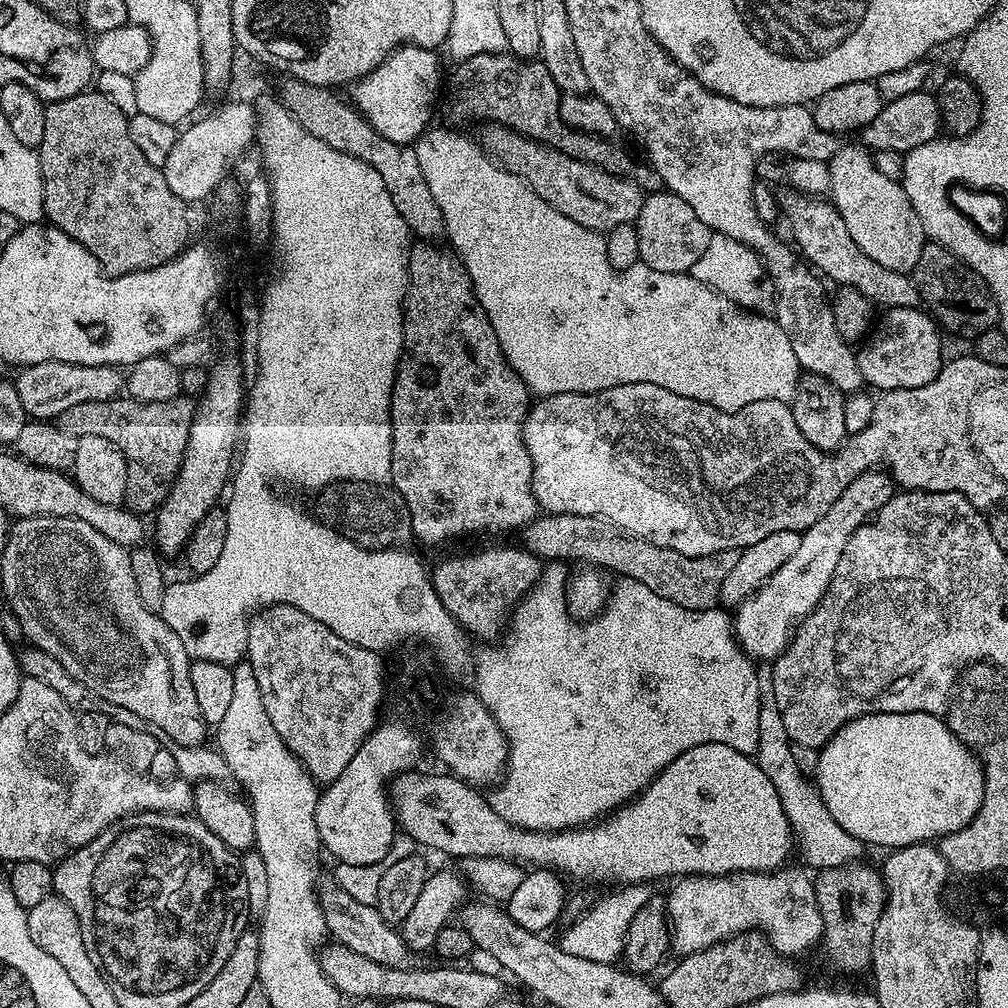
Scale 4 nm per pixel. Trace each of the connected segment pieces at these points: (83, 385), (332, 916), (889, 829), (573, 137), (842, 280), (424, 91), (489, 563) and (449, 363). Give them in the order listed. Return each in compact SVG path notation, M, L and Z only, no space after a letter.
M38 362L21 367L14 383L24 412L32 420L55 421L70 406L82 406L82 402L114 400L121 395L126 376L121 369L110 366L78 366L70 362Z
M332 880L324 884L322 882L319 885L318 893L326 931L335 943L346 946L350 950L354 950L354 954L362 954L362 958L370 958L370 962L378 962L382 966L413 967L413 949L404 943L399 931L393 925L384 921L375 904L363 904L350 898L350 894L346 894L346 890L342 890L340 885Z
M875 712L874 714L866 714L862 718L854 718L849 724L838 729L834 738L830 738L830 742L826 742L823 748L819 749L817 756L820 757L816 760L814 783L820 792L822 802L826 802L826 810L830 810L830 814L834 814L834 819L837 820L838 826L842 826L842 830L854 834L854 838L861 840L865 846L877 844L878 847L884 848L883 850L899 850L911 844L927 844L939 841L941 836L962 830L962 826L971 822L974 814L978 814L978 810L982 806L984 765L948 729L947 723L939 715L930 712Z
M506 52L492 53L475 55L461 61L456 68L446 84L448 114L452 121L464 124L476 118L479 122L501 124L540 144L561 150L570 158L596 165L615 177L626 178L646 194L664 188L661 175L650 164L634 160L622 147L614 144L615 141L576 131L563 122L560 114L562 93L539 60L520 60Z
M795 190L789 193L782 200L782 212L785 217L788 215L788 224L792 227L791 239L799 255L821 277L829 276L833 285L858 290L858 294L872 301L873 305L880 307L881 304L881 309L884 310L921 307L920 295L911 275L907 272L891 272L886 270L886 266L878 266L874 258L866 258L866 254L862 254L862 249L858 247L858 242L850 238L850 230L846 230L846 222L842 222L842 214L838 214L835 204Z
M405 46L388 56L373 72L351 85L350 103L381 135L396 144L411 145L429 131L436 95L441 95L440 60L430 48Z
M517 546L488 548L473 556L452 556L436 569L433 567L430 575L442 606L446 606L469 637L476 639L477 636L484 640L480 642L492 642L507 629L516 605L540 582L541 571L540 557L523 546Z
M416 242L408 253L408 287L404 289L404 350L396 368L396 381L392 387L392 479L391 487L400 493L408 508L413 537L424 544L444 544L459 536L472 536L475 532L508 532L511 528L523 530L536 519L538 505L532 493L532 463L524 441L524 420L528 417L530 393L526 382L510 366L502 354L498 334L478 302L472 279L463 264L451 251L443 252L432 242Z

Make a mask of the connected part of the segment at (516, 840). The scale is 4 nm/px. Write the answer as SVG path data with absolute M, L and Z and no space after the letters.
M703 744L694 746L686 750L674 762L667 766L653 778L651 784L640 793L639 796L628 801L627 804L620 805L615 812L587 825L578 828L566 828L563 830L545 830L543 832L530 832L526 828L518 828L506 822L494 810L491 799L484 796L479 787L467 784L464 780L451 774L444 776L423 776L420 770L402 772L390 785L390 799L396 814L396 823L399 831L403 835L415 840L417 845L433 848L436 852L445 852L448 856L460 856L459 858L502 858L513 861L521 866L531 866L533 869L552 869L557 874L565 877L573 876L576 880L593 880L600 884L603 880L613 880L616 886L631 886L633 884L643 884L653 882L652 880L664 880L667 876L679 878L682 876L732 876L736 872L773 872L776 868L785 867L789 863L788 855L794 852L794 837L792 827L786 818L786 810L782 810L782 802L778 802L778 793L774 791L774 785L770 783L770 778L762 774L762 770L756 765L755 759L738 750L734 750L725 744Z

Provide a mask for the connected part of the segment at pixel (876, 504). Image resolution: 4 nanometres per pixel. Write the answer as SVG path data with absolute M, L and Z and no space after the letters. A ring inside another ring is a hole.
M887 471L863 472L858 478L854 478L854 482L850 482L846 490L842 490L838 502L834 502L834 506L830 506L830 510L826 510L826 514L822 514L822 518L818 518L814 526L800 533L797 552L782 566L778 566L778 570L774 570L774 574L766 578L764 585L753 596L735 605L734 619L731 621L732 631L736 637L736 643L746 655L751 656L756 662L772 662L787 650L789 644L792 643L792 633L795 632L796 627L816 609L818 602L826 594L830 586L830 578L834 578L834 566L838 566L838 558L842 558L842 550L846 550L848 539L862 525L868 523L878 509L886 506L886 502L890 502L893 494L894 481Z

